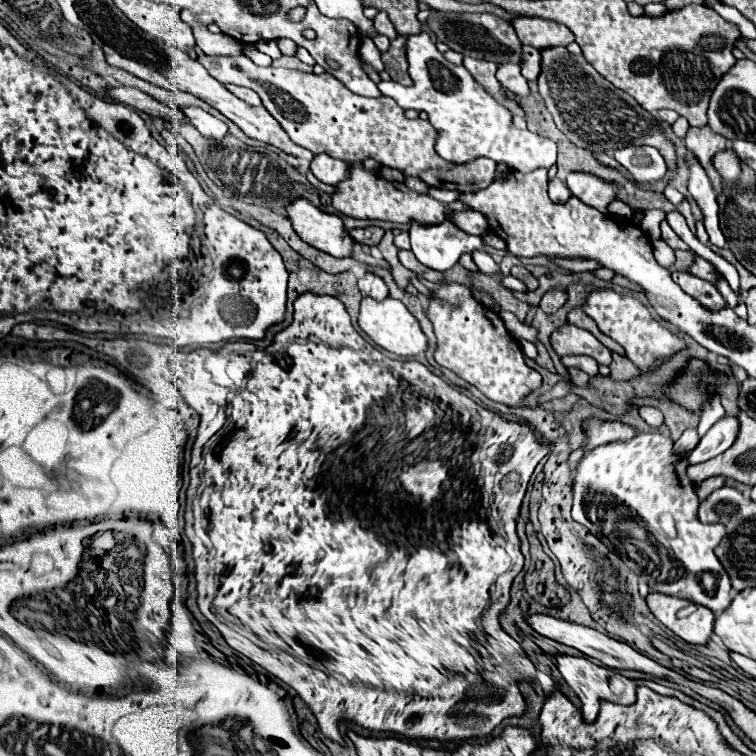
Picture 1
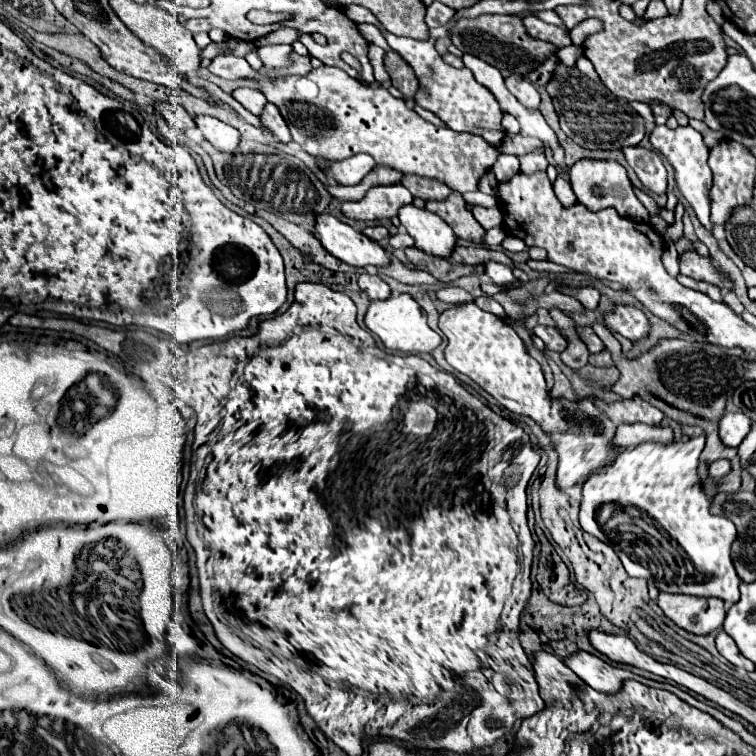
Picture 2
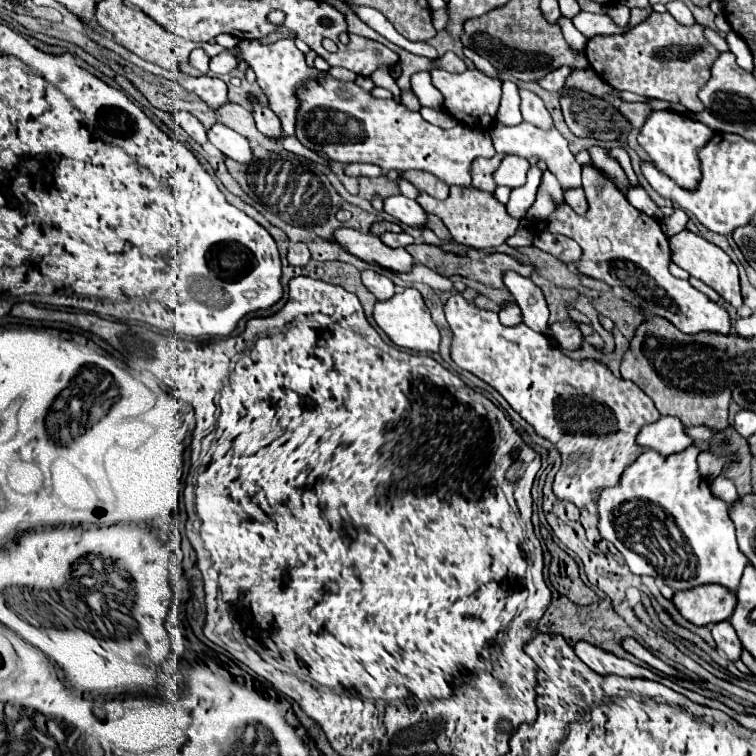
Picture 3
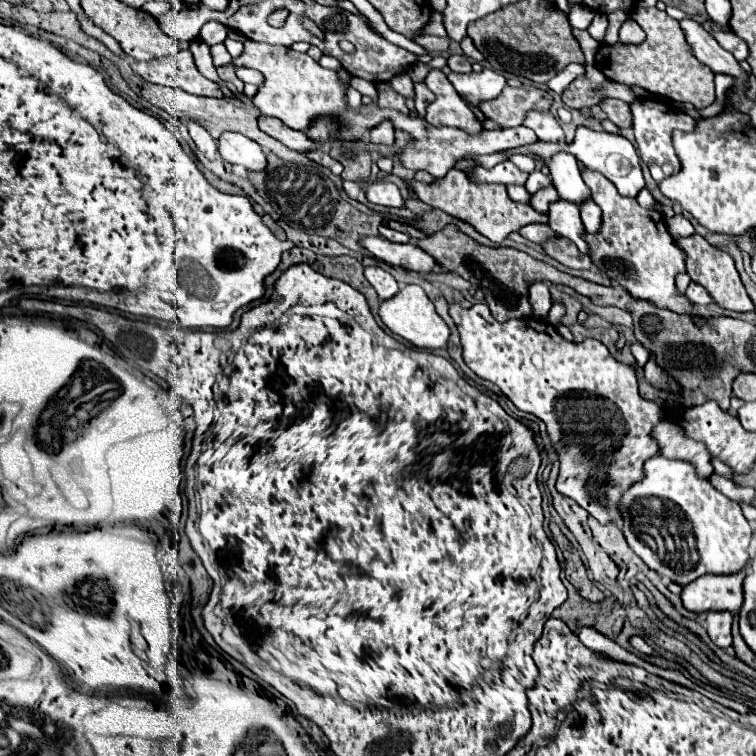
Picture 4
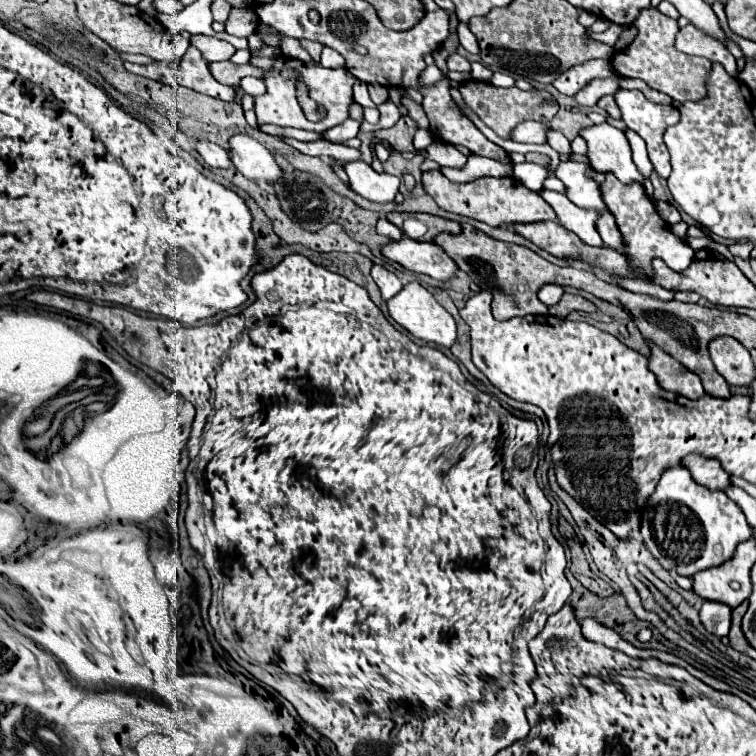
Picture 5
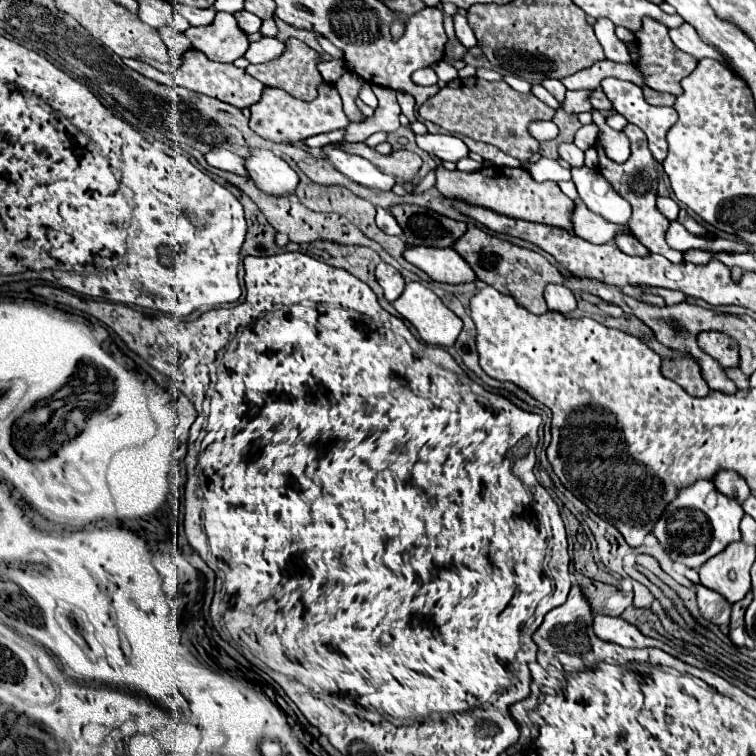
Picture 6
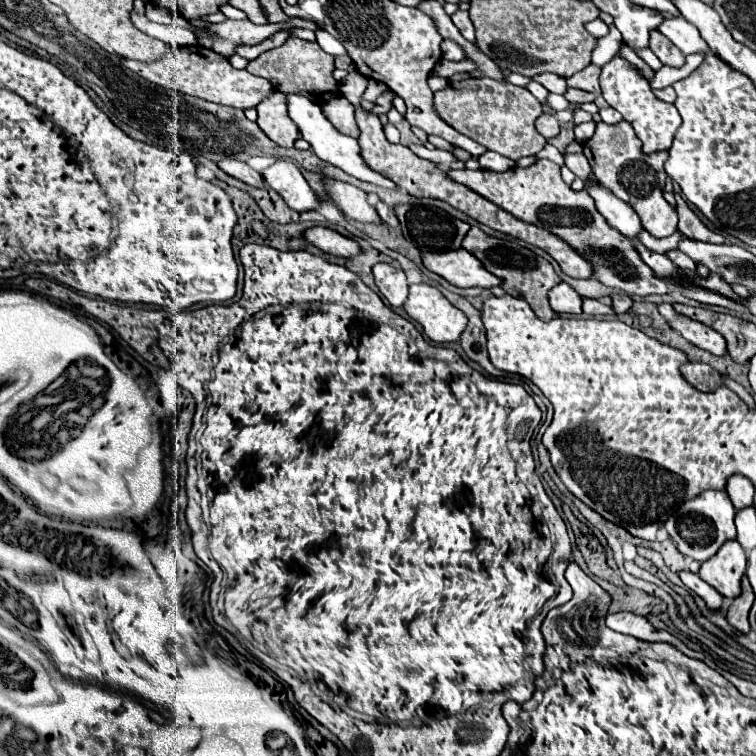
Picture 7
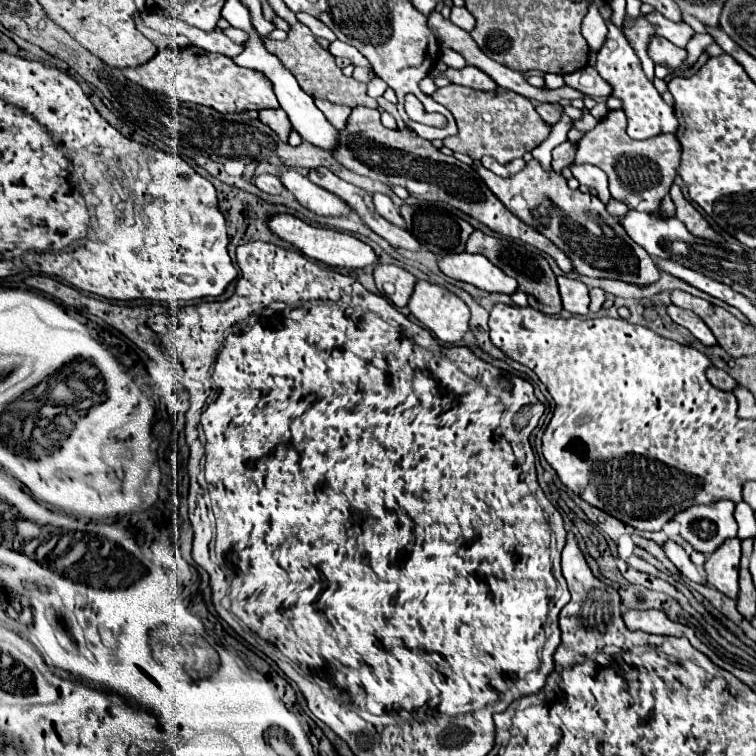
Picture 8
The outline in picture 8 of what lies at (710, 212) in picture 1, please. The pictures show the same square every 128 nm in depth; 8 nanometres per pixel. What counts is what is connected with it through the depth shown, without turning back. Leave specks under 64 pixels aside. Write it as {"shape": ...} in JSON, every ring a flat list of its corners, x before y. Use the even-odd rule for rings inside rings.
{"shape":[[612,18,606,20,608,26,608,36,596,56,596,70,598,74,614,88,614,96,618,96,624,106,622,110,626,110,628,116,628,136,634,140,644,140,656,134,664,134,664,132,676,132,676,116,674,116,674,108,668,106,662,96,658,94,658,90,654,88,652,82,648,82,648,78,644,78,640,60,636,58,636,52,632,50,630,42,626,40,622,26,616,26,612,22]]}

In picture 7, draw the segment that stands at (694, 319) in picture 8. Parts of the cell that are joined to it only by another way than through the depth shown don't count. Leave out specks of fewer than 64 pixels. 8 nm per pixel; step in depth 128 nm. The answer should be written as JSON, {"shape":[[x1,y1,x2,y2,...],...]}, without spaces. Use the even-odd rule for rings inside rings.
{"shape":[[660,304,658,310,668,320,668,324,674,330,678,330,688,342,692,342,692,344,696,344,696,346,700,346,700,348,704,348,716,356,726,352,726,340,716,330,708,328,706,324,702,324,698,320,692,320,692,318,678,314,672,308,672,304]]}

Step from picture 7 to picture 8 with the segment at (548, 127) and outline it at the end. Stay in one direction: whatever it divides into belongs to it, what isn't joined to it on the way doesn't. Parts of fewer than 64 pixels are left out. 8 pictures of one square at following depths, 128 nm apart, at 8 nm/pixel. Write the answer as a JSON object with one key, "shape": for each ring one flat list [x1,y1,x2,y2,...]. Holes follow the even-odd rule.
{"shape":[[550,102,538,104,536,112,540,112,540,116,544,118,544,122,548,122,548,124,556,124,562,118,562,106,560,104,550,104]]}

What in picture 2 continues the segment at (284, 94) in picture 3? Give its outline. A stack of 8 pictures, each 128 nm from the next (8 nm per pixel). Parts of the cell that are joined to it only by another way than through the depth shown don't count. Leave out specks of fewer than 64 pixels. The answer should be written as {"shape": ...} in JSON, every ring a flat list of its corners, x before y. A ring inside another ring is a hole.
{"shape":[[288,44,262,46,262,48,258,48,258,56,260,56,263,67,266,69,290,68,292,66,290,54,292,54,292,46,288,46],[266,104,264,114,260,116,260,120,262,120,262,124,264,124,280,142,286,144,286,142,292,140,292,138,290,138,290,130,288,130,288,126,286,126,280,110,278,110,274,104]]}

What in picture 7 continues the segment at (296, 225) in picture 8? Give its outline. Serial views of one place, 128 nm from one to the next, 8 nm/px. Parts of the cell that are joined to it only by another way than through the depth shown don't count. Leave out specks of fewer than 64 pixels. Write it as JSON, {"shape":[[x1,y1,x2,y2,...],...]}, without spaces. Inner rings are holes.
{"shape":[[314,226,304,232,304,240,316,248,320,248,324,254,336,256,336,258,354,258,362,254,362,248,354,238,342,236,336,230,324,228,324,226]]}

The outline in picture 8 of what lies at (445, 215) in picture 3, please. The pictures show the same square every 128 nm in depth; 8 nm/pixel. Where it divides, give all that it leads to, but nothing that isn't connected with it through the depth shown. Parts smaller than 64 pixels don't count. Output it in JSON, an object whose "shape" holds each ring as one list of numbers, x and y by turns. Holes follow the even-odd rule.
{"shape":[[530,160,526,164,526,168,520,170,512,178,500,178,484,166,478,168,478,174,514,216,518,216,522,222,526,222,528,226,538,230,542,236,546,236,550,242,554,242,572,260,572,266,578,274,596,276,596,278,616,278,616,280,624,280,624,282,632,282,632,284,650,284,660,278,660,270,658,270,654,258,628,236,624,226,606,212,606,206,592,194,584,194,580,190,570,190,564,176,560,176,556,172,552,172,552,174,544,172,536,160]]}

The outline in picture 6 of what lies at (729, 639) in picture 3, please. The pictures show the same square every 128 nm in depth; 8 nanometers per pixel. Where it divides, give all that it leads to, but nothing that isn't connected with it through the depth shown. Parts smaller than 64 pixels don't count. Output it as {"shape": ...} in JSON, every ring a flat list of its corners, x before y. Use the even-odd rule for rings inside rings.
{"shape":[[696,584,696,596,698,596,700,612,706,620,710,620,718,626,728,624,732,604,724,596,720,596,714,590,706,590,706,586,702,586,702,584]]}

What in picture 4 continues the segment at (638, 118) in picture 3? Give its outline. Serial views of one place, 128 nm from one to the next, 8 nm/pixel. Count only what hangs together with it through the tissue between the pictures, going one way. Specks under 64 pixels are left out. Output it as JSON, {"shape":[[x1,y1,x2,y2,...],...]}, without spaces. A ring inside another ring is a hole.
{"shape":[[606,98,600,102,600,108,606,112,606,116,618,126,618,128,630,128,632,120,628,114,628,104,622,100,614,100,614,98]]}

